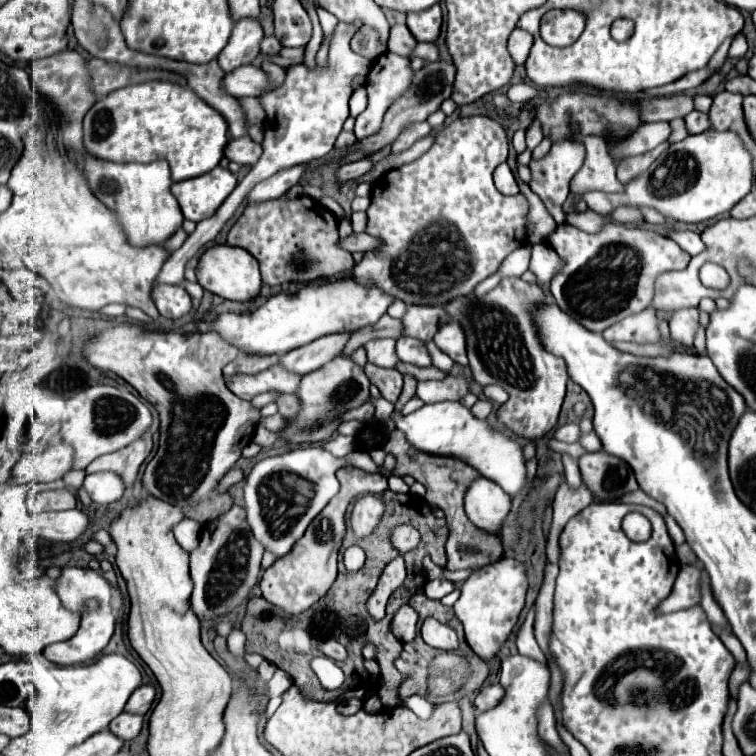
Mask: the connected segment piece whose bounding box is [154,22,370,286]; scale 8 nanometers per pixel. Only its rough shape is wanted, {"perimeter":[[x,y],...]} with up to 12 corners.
{"perimeter":[[340,22],[326,66],[288,66],[260,96],[264,154],[212,218],[170,254],[154,286],[184,282],[254,184],[322,160],[370,62]]}

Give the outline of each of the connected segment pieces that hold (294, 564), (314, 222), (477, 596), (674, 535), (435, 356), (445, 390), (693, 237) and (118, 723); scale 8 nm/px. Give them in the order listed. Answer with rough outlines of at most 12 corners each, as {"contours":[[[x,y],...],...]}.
{"contours":[[[344,466],[340,492],[290,554],[260,580],[290,616],[318,602],[338,576],[344,514],[362,492],[384,492],[380,472]],[[310,196],[248,204],[228,234],[268,286],[348,278]],[[502,558],[472,572],[454,612],[490,660],[524,608],[524,566]],[[666,516],[668,534],[676,546],[684,544],[684,532],[672,516]],[[432,340],[426,348],[432,356],[432,364],[448,372],[454,362]],[[468,378],[418,382],[416,396],[426,404],[462,400]],[[666,230],[690,256],[706,250],[700,234],[690,230]],[[122,712],[108,728],[122,740],[134,740],[144,716]]]}

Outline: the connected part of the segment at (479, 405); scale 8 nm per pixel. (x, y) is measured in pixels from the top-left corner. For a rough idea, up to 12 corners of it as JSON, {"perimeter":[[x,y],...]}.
{"perimeter":[[482,398],[472,406],[476,418],[486,418],[494,404]]}

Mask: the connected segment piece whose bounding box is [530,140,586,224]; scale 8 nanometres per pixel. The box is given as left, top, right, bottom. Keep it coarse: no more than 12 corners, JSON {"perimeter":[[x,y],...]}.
{"perimeter":[[556,142],[532,160],[530,188],[556,224],[572,176],[584,162],[584,144]]}

